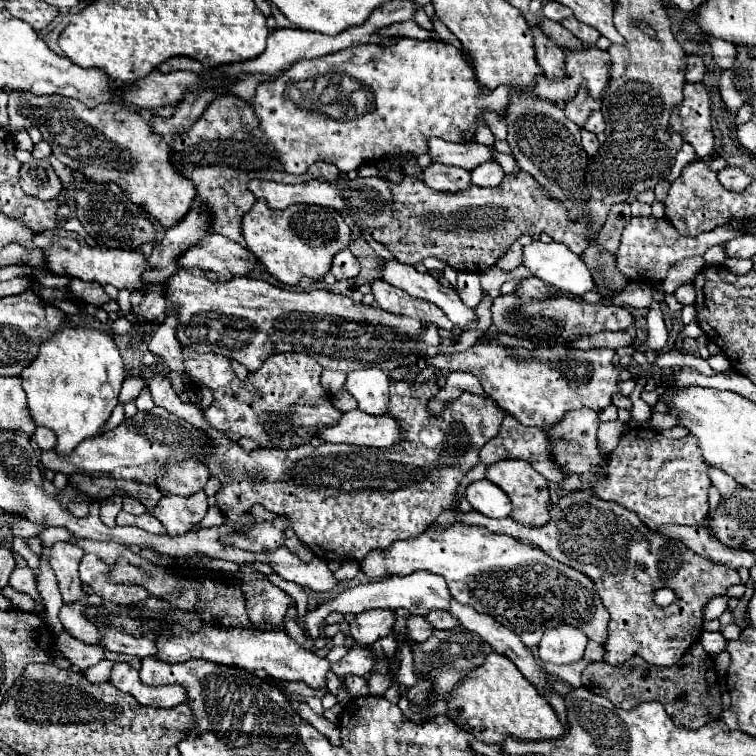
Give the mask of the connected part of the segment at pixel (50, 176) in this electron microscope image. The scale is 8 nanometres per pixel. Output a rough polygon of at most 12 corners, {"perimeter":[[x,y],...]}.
{"perimeter":[[31,158],[19,172],[25,194],[53,200],[63,188],[47,158]]}

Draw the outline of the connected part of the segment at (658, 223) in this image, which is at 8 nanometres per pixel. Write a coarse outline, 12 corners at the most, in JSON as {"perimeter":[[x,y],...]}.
{"perimeter":[[631,218],[617,248],[629,282],[659,284],[681,258],[747,234],[681,236],[667,218]]}

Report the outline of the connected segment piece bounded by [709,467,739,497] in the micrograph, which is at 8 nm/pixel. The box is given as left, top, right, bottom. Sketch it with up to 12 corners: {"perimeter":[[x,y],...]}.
{"perimeter":[[709,467],[713,486],[731,496],[739,484],[721,469]]}

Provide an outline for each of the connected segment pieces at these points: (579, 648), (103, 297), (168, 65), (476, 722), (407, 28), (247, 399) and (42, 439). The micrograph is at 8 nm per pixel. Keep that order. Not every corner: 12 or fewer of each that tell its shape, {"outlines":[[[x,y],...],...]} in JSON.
{"outlines":[[[549,628],[537,646],[543,662],[573,664],[589,638],[579,628]],[[73,278],[69,284],[73,300],[101,306],[111,298],[97,282]],[[185,56],[169,58],[159,66],[163,74],[175,70],[201,72],[201,62]],[[489,654],[447,718],[485,744],[561,738],[551,704]],[[415,20],[387,26],[373,40],[391,34],[403,34],[417,40],[429,40],[431,32]],[[183,348],[215,400],[207,422],[263,448],[317,442],[341,412],[305,354],[241,382],[231,360]],[[39,426],[33,440],[41,450],[55,446],[55,432]]]}

